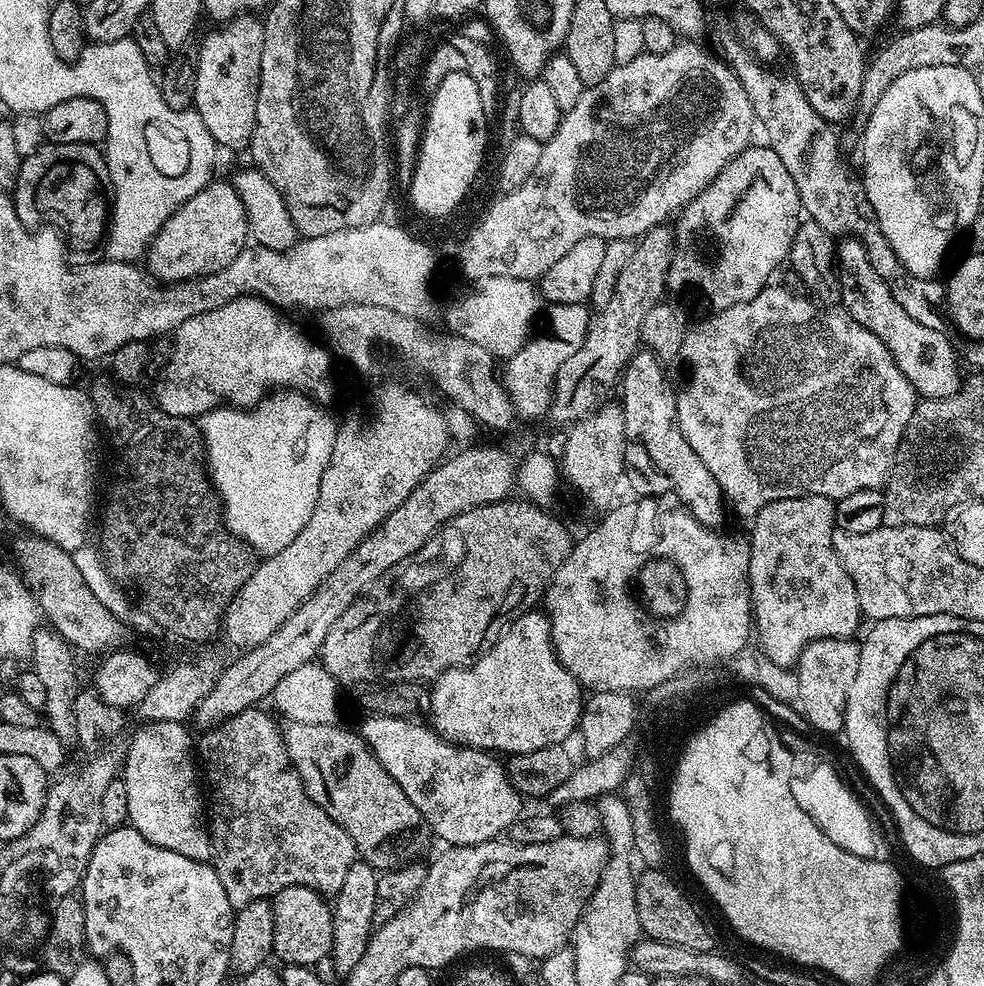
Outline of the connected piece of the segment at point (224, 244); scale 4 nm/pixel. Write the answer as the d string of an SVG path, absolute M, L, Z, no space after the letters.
M208 183L198 194L184 201L149 244L147 271L157 281L183 282L213 276L218 270L230 266L230 262L234 262L234 258L238 258L240 251L249 243L246 210L238 194L232 189L231 183L216 183Z

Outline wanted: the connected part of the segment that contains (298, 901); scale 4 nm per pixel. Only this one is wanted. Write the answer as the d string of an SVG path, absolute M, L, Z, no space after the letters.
M290 886L276 893L270 900L274 914L274 942L272 951L275 959L281 960L284 966L312 966L318 958L329 955L332 951L332 911L329 901L306 886Z

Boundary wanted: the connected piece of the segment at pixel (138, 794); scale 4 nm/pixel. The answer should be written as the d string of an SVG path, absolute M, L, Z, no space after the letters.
M153 720L143 725L132 736L132 745L128 748L128 757L122 764L122 779L126 782L126 795L130 802L128 815L131 827L136 828L154 846L162 846L166 850L174 850L174 854L182 854L191 860L211 861L214 845L206 823L206 804L200 801L200 788L196 785L196 776L192 773L194 764L194 740L188 737L185 725L179 720L166 722Z

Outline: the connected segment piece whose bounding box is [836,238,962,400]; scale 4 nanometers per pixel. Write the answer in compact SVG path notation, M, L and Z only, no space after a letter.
M851 238L841 239L836 248L836 258L840 273L840 304L854 322L870 330L870 334L874 334L882 346L886 346L893 362L907 378L917 397L933 400L960 391L961 361L958 352L952 349L951 342L947 340L947 335L938 330L930 330L930 326L922 326L922 322L914 322L914 318L910 318L910 314L898 306L890 286L886 286L878 270L874 270L862 242Z

